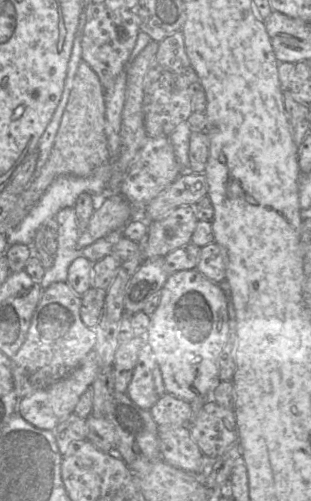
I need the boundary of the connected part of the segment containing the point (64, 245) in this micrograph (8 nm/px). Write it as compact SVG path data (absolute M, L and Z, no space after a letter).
M65 207L55 218L58 222L58 247L54 254L53 265L45 270L41 280L43 289L55 282L67 281L69 266L76 258L83 255L83 248L78 246L81 230L75 208Z

